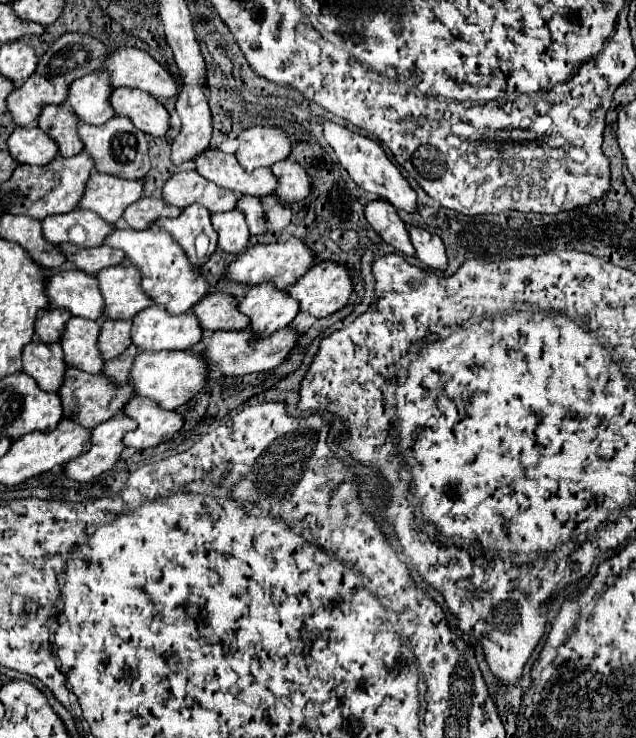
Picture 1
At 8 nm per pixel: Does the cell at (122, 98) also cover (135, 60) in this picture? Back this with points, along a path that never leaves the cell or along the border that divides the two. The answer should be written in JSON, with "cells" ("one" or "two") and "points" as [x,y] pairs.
{"cells":"two","points":[[116,88],[128,87],[142,89],[143,91],[148,91],[149,93],[151,93],[151,95],[154,95],[160,102],[164,103]]}

